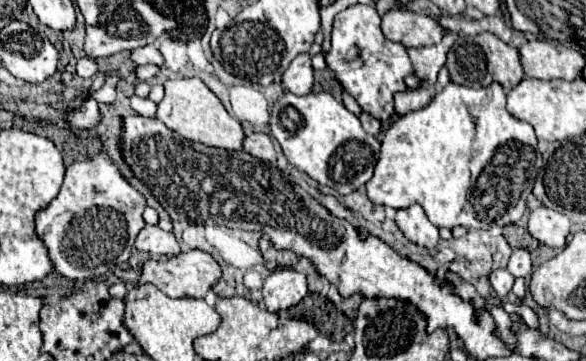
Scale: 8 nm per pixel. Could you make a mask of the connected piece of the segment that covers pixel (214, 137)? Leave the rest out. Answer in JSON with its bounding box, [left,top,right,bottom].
[157,78,245,152]

